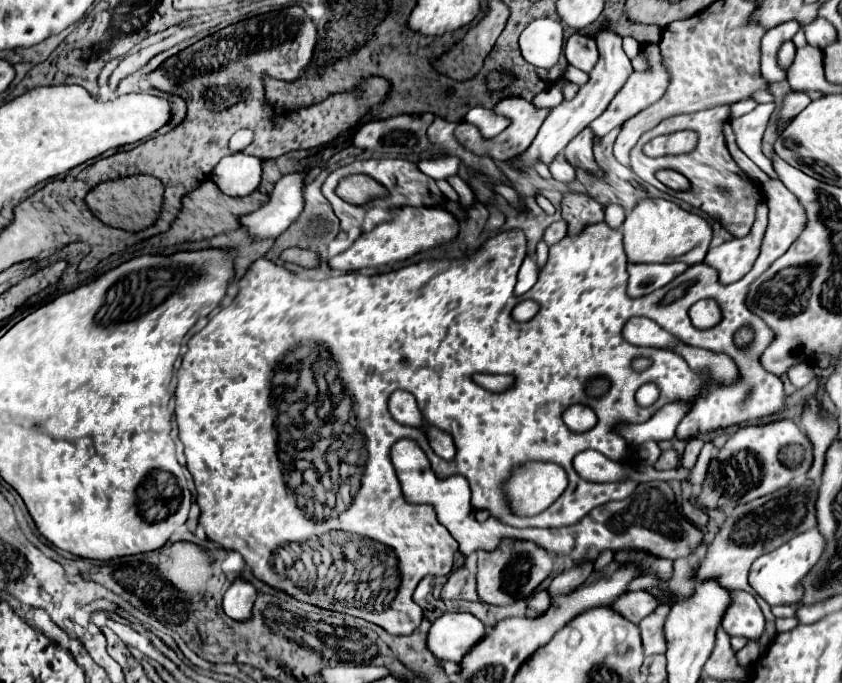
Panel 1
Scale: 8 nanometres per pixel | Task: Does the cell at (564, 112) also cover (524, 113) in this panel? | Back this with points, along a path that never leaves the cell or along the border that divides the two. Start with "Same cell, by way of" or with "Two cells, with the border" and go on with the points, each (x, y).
Two cells, with the border (510, 160), (524, 153), (533, 144), (533, 141), (539, 134), (541, 125), (547, 120), (551, 108)

